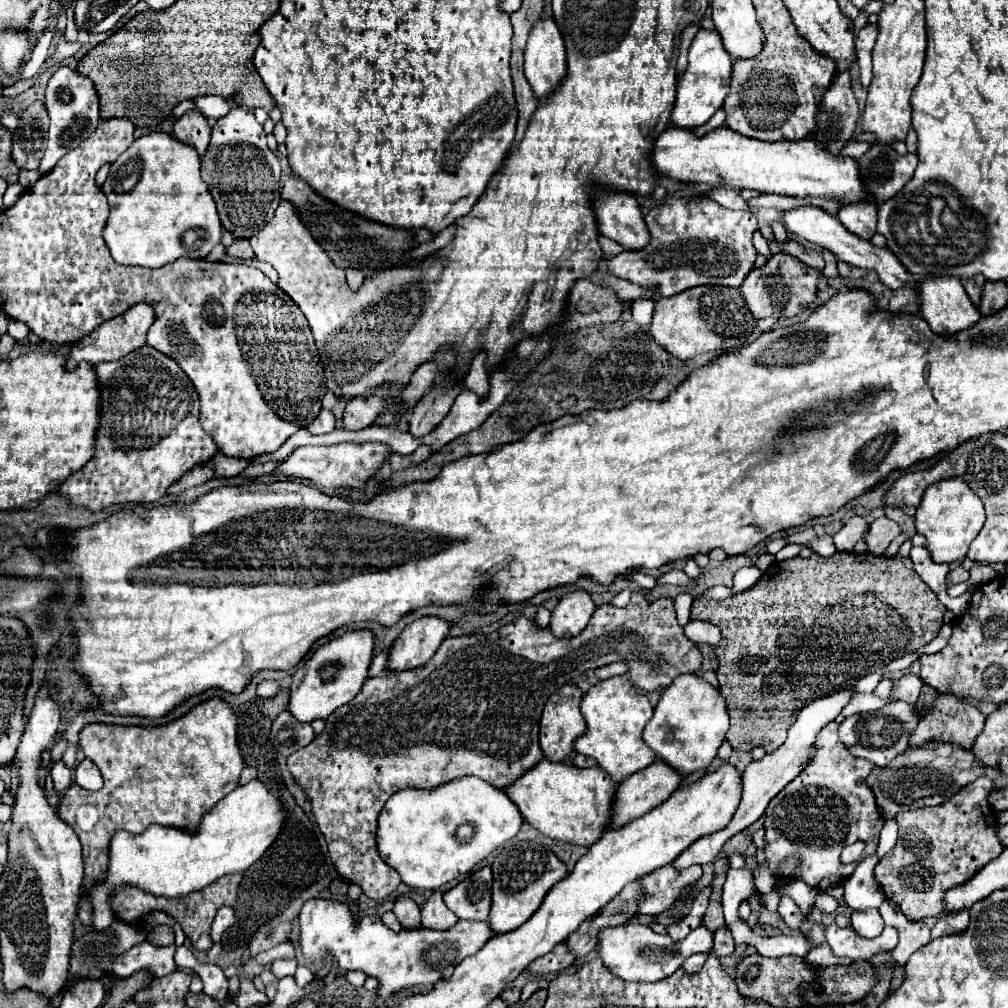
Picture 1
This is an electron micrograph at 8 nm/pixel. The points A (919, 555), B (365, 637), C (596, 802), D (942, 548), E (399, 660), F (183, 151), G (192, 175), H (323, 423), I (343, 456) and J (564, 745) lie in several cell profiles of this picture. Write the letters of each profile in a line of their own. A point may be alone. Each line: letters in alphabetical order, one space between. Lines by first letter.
A
B
C
D
E
F G
H
I
J

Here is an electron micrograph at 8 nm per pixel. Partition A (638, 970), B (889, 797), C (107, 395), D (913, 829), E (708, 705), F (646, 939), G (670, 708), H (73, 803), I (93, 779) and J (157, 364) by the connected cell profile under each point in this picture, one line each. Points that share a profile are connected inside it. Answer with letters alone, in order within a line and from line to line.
A F
B
C J
D
E G
H
I

